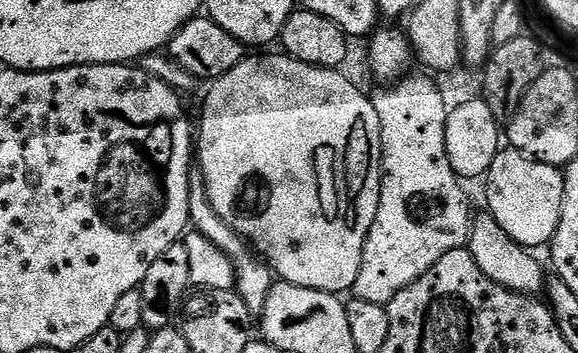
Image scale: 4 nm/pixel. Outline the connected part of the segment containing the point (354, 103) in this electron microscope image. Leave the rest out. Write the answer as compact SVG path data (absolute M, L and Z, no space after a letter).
M263 52L260 58L251 58L251 56L244 57L241 64L237 64L237 68L233 68L233 72L225 72L225 76L214 79L210 83L211 91L207 94L207 99L203 102L203 115L200 116L199 122L197 118L197 170L203 176L203 186L207 189L207 196L209 204L213 204L213 212L217 212L217 216L221 216L221 220L225 220L225 224L229 224L229 228L233 228L233 232L238 234L248 247L262 261L266 262L271 267L272 271L282 281L300 286L301 288L313 288L320 290L326 294L333 294L336 296L342 295L342 290L350 291L354 287L357 276L361 272L361 256L363 255L363 245L369 236L369 228L373 228L373 220L377 216L377 208L381 200L381 180L383 179L383 153L381 152L381 120L377 120L377 108L373 108L371 98L368 95L363 95L345 75L339 74L338 69L326 70L320 66L310 66L296 58L289 58L282 52L276 54L267 54L271 52Z

